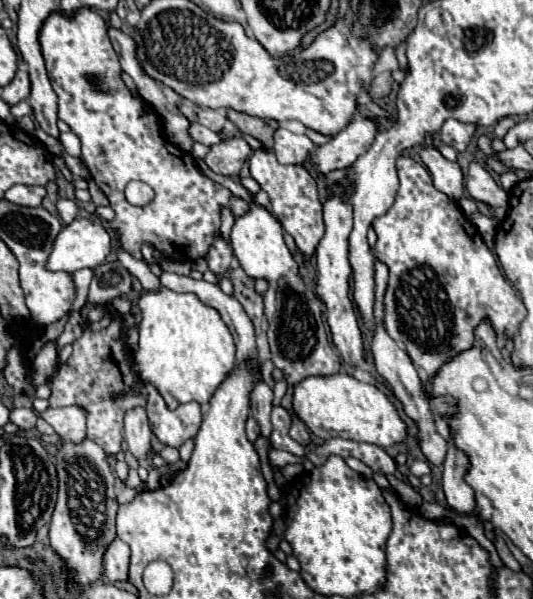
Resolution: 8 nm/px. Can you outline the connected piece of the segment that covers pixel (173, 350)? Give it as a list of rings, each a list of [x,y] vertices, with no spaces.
[[[161,288],[157,292],[145,292],[139,298],[137,306],[141,310],[141,322],[139,322],[139,350],[135,354],[133,368],[139,374],[139,378],[151,382],[161,392],[169,408],[177,408],[179,404],[191,400],[207,404],[217,386],[235,366],[235,340],[227,324],[221,320],[221,314],[215,308],[203,304],[191,292],[177,294],[167,288]]]

